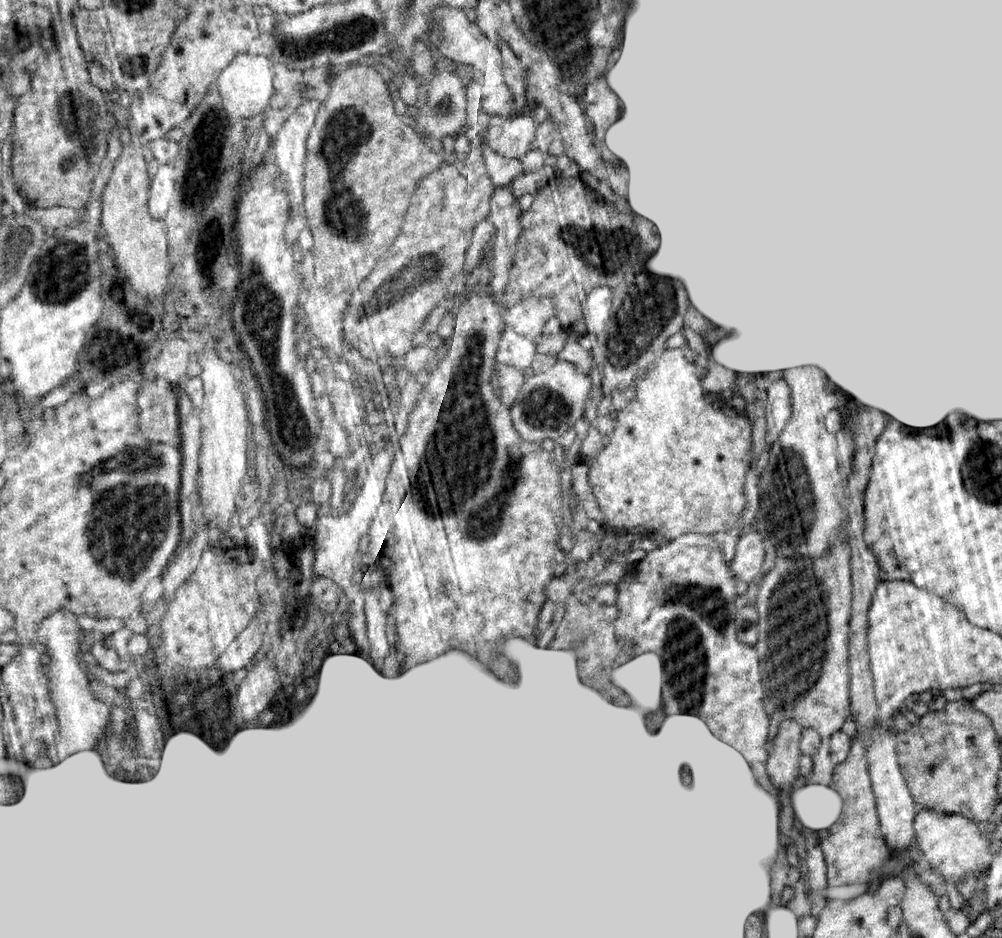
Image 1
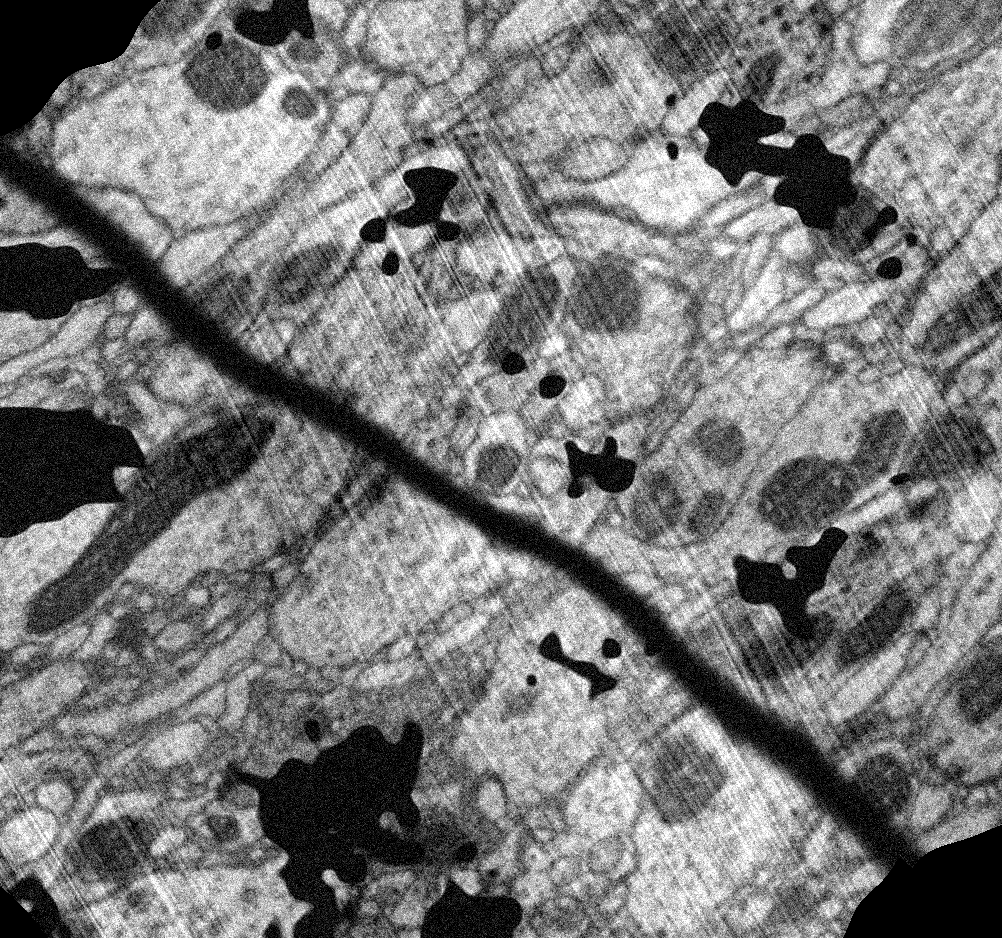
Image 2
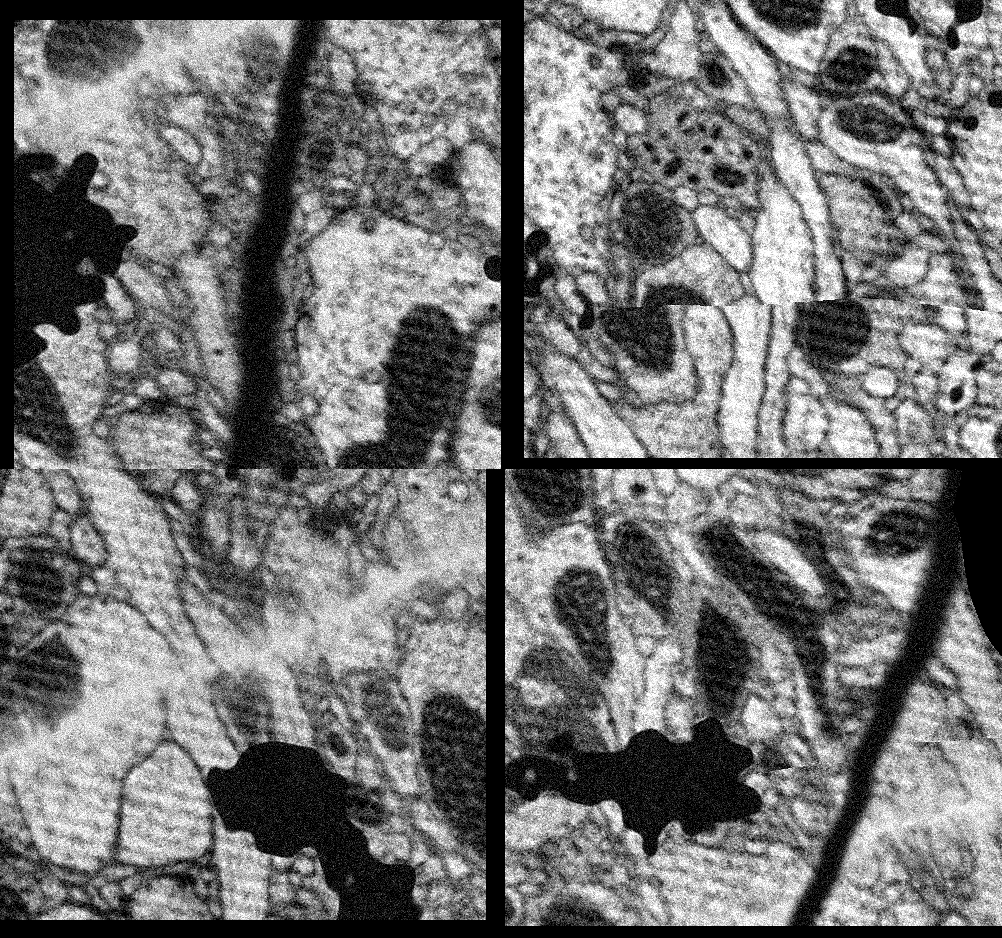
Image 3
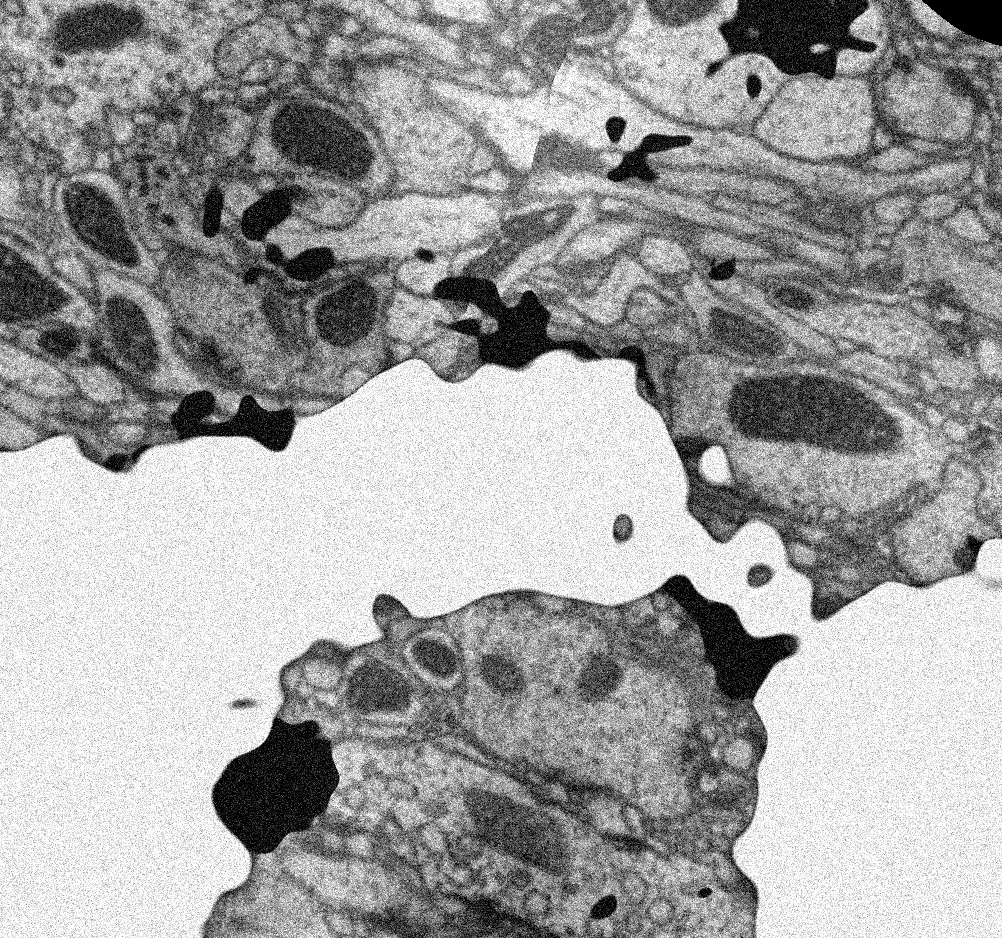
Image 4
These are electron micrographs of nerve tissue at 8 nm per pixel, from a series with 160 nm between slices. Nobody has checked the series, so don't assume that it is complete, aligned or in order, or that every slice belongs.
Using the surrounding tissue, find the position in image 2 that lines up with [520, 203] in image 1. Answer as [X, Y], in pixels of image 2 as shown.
[691, 359]

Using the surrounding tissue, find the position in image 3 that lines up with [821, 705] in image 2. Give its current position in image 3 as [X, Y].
[784, 594]

